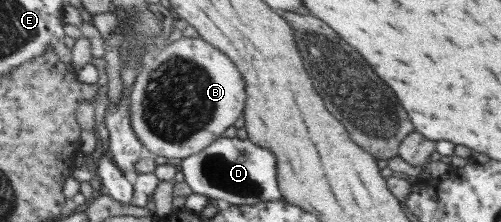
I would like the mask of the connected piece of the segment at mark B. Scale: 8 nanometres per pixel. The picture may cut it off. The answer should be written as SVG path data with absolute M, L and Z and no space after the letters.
M181 37L145 62L130 98L132 125L145 148L183 161L207 150L235 125L247 93L245 79L223 51L201 37Z

